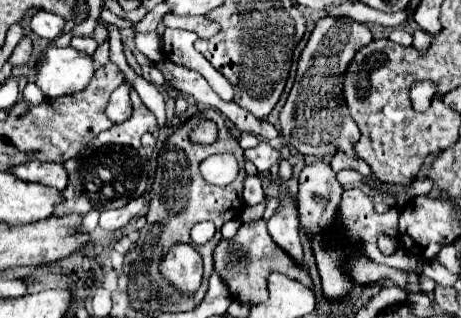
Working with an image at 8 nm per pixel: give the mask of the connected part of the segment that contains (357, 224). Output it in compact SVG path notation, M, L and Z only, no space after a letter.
M351 189L351 191L343 193L343 199L341 199L341 217L339 219L343 221L343 227L347 229L347 235L353 241L361 241L363 247L365 247L367 257L371 257L375 263L387 263L387 265L391 265L395 269L405 269L405 271L415 271L415 273L421 271L421 263L405 263L405 257L385 257L377 249L377 237L379 237L379 233L387 233L392 238L399 235L399 210L397 208L393 207L384 214L377 214L375 213L375 209L373 209L373 201L361 189Z

